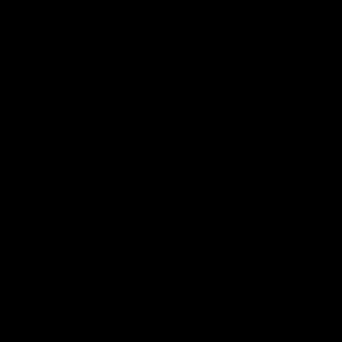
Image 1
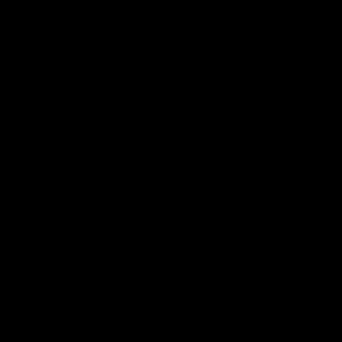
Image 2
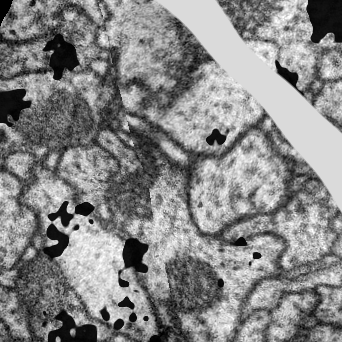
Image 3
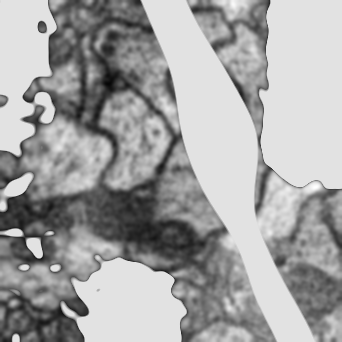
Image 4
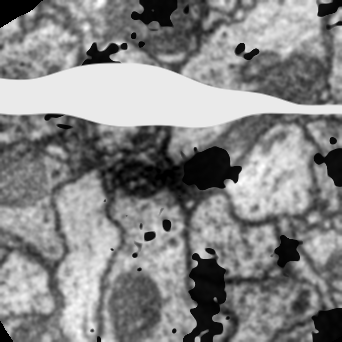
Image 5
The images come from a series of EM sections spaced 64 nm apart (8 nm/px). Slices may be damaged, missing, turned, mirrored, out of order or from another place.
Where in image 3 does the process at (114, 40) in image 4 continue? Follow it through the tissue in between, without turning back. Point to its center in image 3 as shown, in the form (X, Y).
(304, 224)

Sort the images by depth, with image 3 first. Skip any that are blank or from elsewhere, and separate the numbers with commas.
3, 5, 4

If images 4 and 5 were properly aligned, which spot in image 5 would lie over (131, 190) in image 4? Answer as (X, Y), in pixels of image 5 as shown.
(196, 203)

